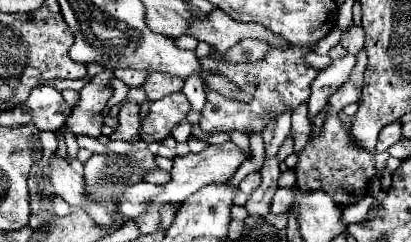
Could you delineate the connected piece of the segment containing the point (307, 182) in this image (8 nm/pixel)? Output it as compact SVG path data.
M364 49L358 55L358 63L352 71L352 77L344 87L340 87L332 97L330 97L330 117L326 117L326 125L322 125L318 137L312 137L306 145L306 149L298 155L298 163L294 167L296 175L296 185L300 189L322 189L324 193L330 193L338 205L348 207L358 203L368 195L370 179L376 177L376 159L374 153L366 153L364 149L354 149L350 145L350 129L340 121L338 113L342 107L358 101L360 89L364 85L364 69L366 69L366 53Z

